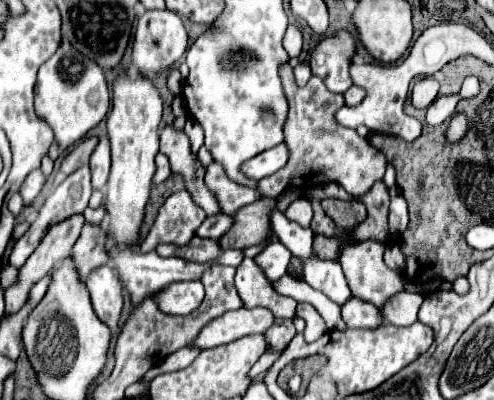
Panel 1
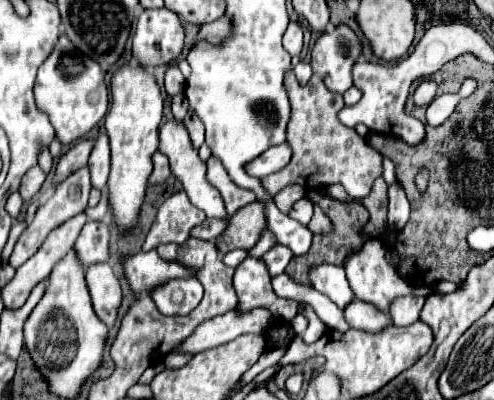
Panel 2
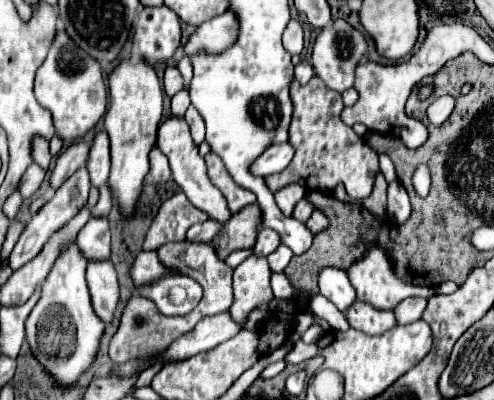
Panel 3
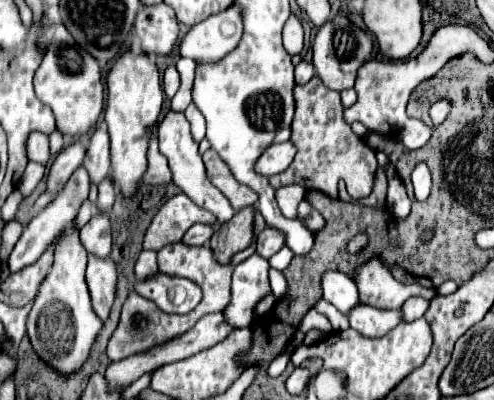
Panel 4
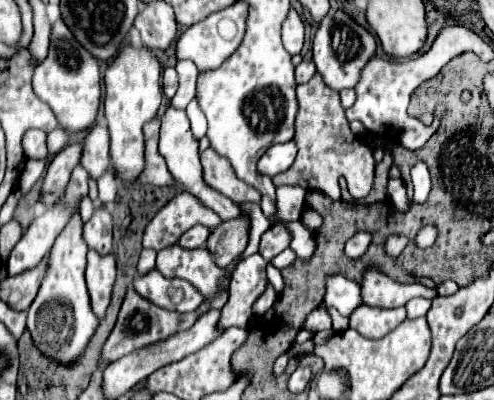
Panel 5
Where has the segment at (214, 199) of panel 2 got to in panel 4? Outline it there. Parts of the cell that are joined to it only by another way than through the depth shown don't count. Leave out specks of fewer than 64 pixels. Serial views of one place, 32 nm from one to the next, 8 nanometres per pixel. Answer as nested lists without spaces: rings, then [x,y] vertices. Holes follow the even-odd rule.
[[[170,110],[164,120],[160,122],[160,128],[158,128],[158,134],[160,134],[160,152],[166,156],[168,160],[168,166],[172,170],[172,176],[174,176],[174,184],[182,188],[184,194],[188,194],[198,206],[202,204],[202,208],[208,208],[212,214],[216,214],[218,222],[228,222],[236,210],[232,208],[232,204],[228,202],[228,198],[224,198],[206,178],[206,170],[204,170],[204,162],[202,162],[202,156],[198,154],[198,142],[192,138],[190,134],[190,124],[184,116],[184,112],[174,112]]]

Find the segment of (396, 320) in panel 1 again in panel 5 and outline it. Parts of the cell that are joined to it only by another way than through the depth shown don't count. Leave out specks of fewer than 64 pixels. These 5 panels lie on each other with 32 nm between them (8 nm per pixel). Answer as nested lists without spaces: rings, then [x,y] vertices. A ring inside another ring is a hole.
[[[414,298],[406,304],[408,310],[408,318],[418,318],[418,316],[426,316],[428,308],[432,306],[432,300],[424,300],[424,298]]]

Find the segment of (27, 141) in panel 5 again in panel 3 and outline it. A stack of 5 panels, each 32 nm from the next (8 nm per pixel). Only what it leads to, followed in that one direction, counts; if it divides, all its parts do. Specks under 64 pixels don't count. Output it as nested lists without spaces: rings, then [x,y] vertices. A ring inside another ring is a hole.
[[[42,136],[32,138],[32,158],[36,164],[40,164],[44,170],[48,170],[52,156],[48,152],[48,140],[44,140]]]

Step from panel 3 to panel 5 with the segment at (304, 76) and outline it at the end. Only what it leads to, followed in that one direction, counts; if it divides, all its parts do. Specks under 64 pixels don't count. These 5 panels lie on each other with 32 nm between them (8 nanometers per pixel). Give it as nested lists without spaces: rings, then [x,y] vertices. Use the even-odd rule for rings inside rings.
[[[302,60],[302,62],[296,66],[296,82],[298,82],[298,84],[308,82],[308,80],[314,76],[314,72],[316,72],[314,62],[312,62],[312,60],[310,60],[310,62]]]

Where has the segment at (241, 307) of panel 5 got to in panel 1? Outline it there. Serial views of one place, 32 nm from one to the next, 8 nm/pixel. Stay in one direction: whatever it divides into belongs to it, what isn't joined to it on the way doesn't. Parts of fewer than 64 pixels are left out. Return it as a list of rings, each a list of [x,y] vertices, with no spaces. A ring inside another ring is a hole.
[[[244,258],[242,264],[236,268],[234,284],[236,284],[238,296],[242,298],[244,308],[262,306],[272,310],[276,318],[292,318],[298,302],[292,298],[284,300],[282,296],[278,296],[272,284],[268,284],[268,280],[258,274],[264,274],[264,270],[256,264],[254,258]]]

